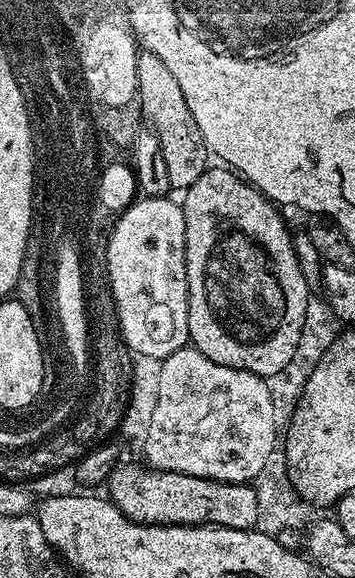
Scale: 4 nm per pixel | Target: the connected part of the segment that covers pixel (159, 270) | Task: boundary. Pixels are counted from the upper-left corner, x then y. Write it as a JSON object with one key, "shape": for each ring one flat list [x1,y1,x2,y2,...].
{"shape":[[141,196,133,200,132,204,120,215,116,221,108,245,108,259,106,268,108,271,108,284,112,291,112,299,116,303,116,318,120,320,120,334,124,342,128,344,133,354,152,356,159,359,168,357,174,351,185,348,188,340,188,276,186,275,186,219,184,218,184,206,179,200,171,201,171,196,146,197]]}

